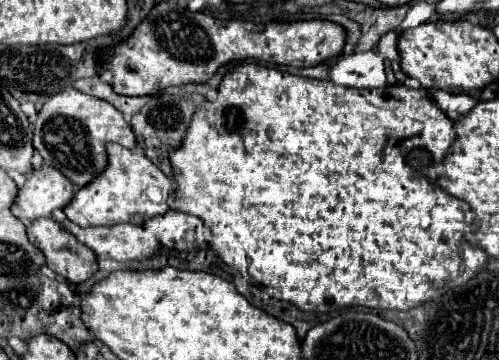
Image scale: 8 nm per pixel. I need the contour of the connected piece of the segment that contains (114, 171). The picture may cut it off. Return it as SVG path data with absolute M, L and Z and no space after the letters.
M108 144L108 170L104 170L104 174L98 174L88 186L80 188L74 194L72 202L62 208L62 212L78 226L112 226L120 222L130 222L134 214L152 218L168 212L170 192L170 178L140 150L128 150L120 144Z

